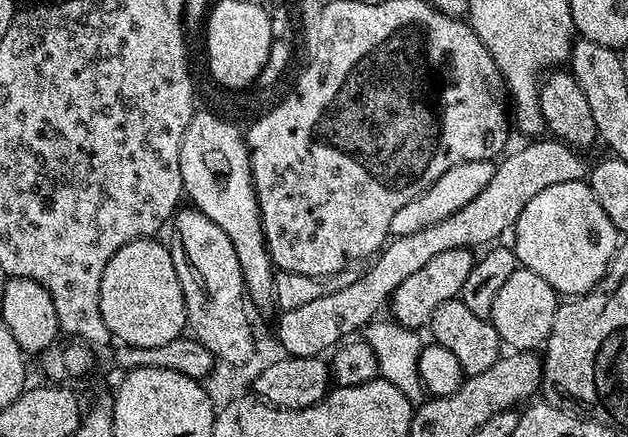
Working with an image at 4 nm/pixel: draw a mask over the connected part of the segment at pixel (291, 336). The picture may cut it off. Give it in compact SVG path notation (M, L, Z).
M547 139L534 140L531 144L516 149L514 153L511 151L503 155L497 161L488 186L484 186L484 190L480 190L480 194L476 194L476 198L472 198L468 206L460 206L456 214L432 226L424 226L424 230L416 230L416 234L393 237L373 257L374 265L363 276L348 281L335 292L323 291L322 296L312 298L312 302L279 311L278 344L283 348L281 351L288 356L322 356L329 353L335 346L366 328L381 313L378 311L387 307L396 286L400 286L400 282L405 282L411 274L416 274L416 270L421 270L428 262L432 262L436 254L456 248L478 250L483 246L493 245L497 236L502 236L505 232L507 235L513 229L524 206L528 206L528 202L532 202L532 198L540 194L540 190L548 190L548 186L560 186L560 182L586 180L588 163L582 157L585 155L563 140Z

